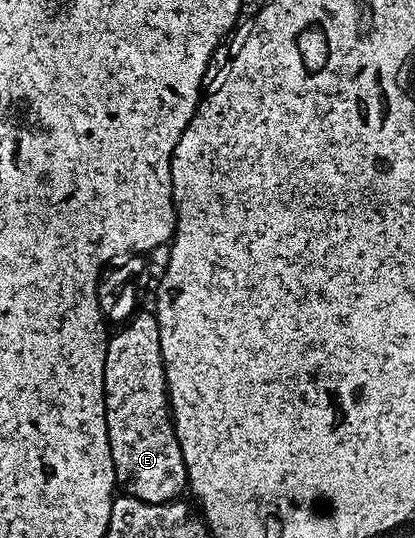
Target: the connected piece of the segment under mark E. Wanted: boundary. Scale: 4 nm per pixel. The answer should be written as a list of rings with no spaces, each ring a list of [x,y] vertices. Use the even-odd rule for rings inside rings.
[[[134,312],[109,339],[103,371],[107,435],[117,480],[123,489],[125,485],[124,492],[143,503],[162,505],[186,492],[189,476],[173,430],[157,314],[141,312]]]

